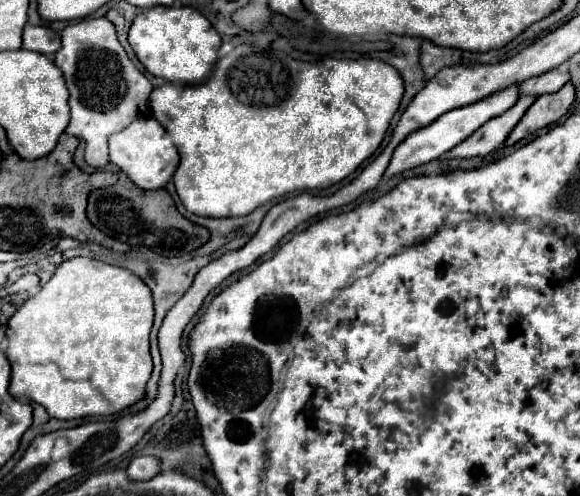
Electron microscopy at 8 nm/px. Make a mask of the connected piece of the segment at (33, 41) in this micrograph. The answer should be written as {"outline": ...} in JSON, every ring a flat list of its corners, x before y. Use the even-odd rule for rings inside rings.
{"outline":[[27,25,23,31,23,47,43,55,53,55,61,47,59,35,49,27]]}

